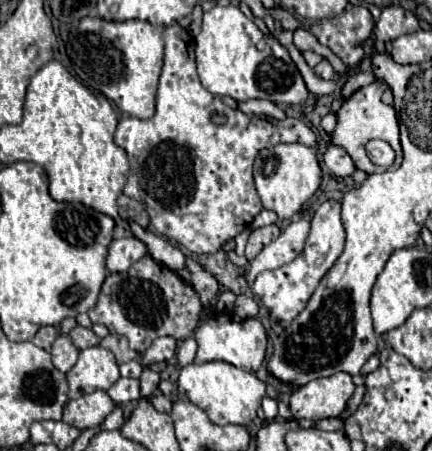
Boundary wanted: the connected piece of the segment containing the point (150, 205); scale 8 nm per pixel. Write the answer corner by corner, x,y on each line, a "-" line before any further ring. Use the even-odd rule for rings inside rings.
169,25
163,33
165,37
165,65
159,79
159,91
157,91
157,111
151,119
131,119
123,117
115,131
115,143
127,151
131,175
127,181
127,187
123,189
125,195
135,197
141,201
149,213
151,227
165,235
167,239
183,245
187,251
195,255
207,255
217,253
229,239
235,239
253,217
263,209
261,199
253,187
251,167
255,153
259,149
273,145
273,143
303,143
307,147
315,147
315,135
313,131
301,123
299,119
271,119
271,117
259,117
259,115
247,115
239,109
227,107
219,97
207,93
203,89
197,69
195,69
195,57
191,55
191,49
183,41
183,29
179,25
-
223,111
227,115
225,125
211,123
211,113

